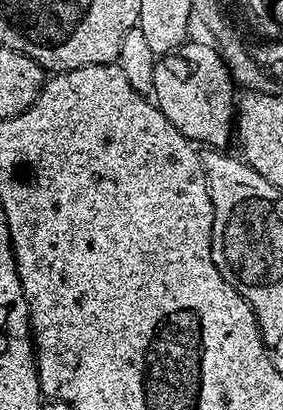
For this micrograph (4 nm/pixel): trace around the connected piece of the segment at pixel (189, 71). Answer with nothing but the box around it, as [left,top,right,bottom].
[153,42,237,150]

